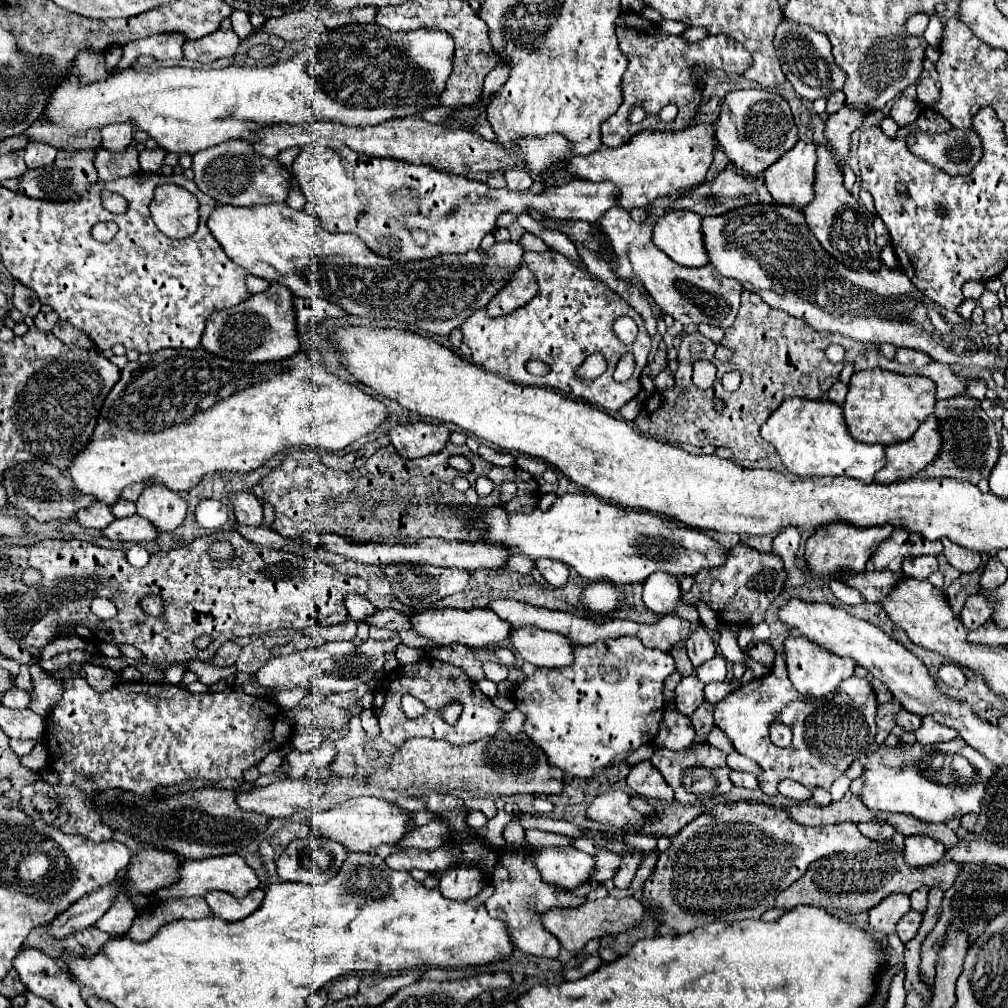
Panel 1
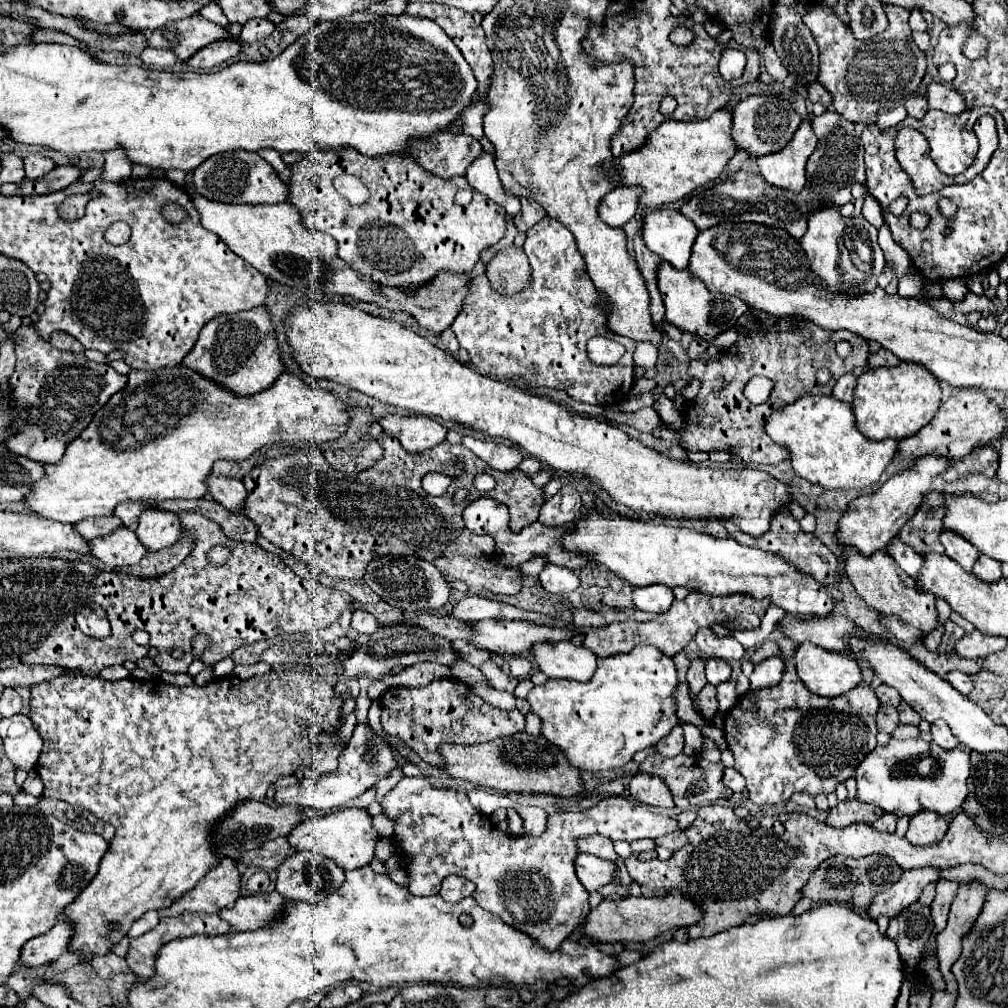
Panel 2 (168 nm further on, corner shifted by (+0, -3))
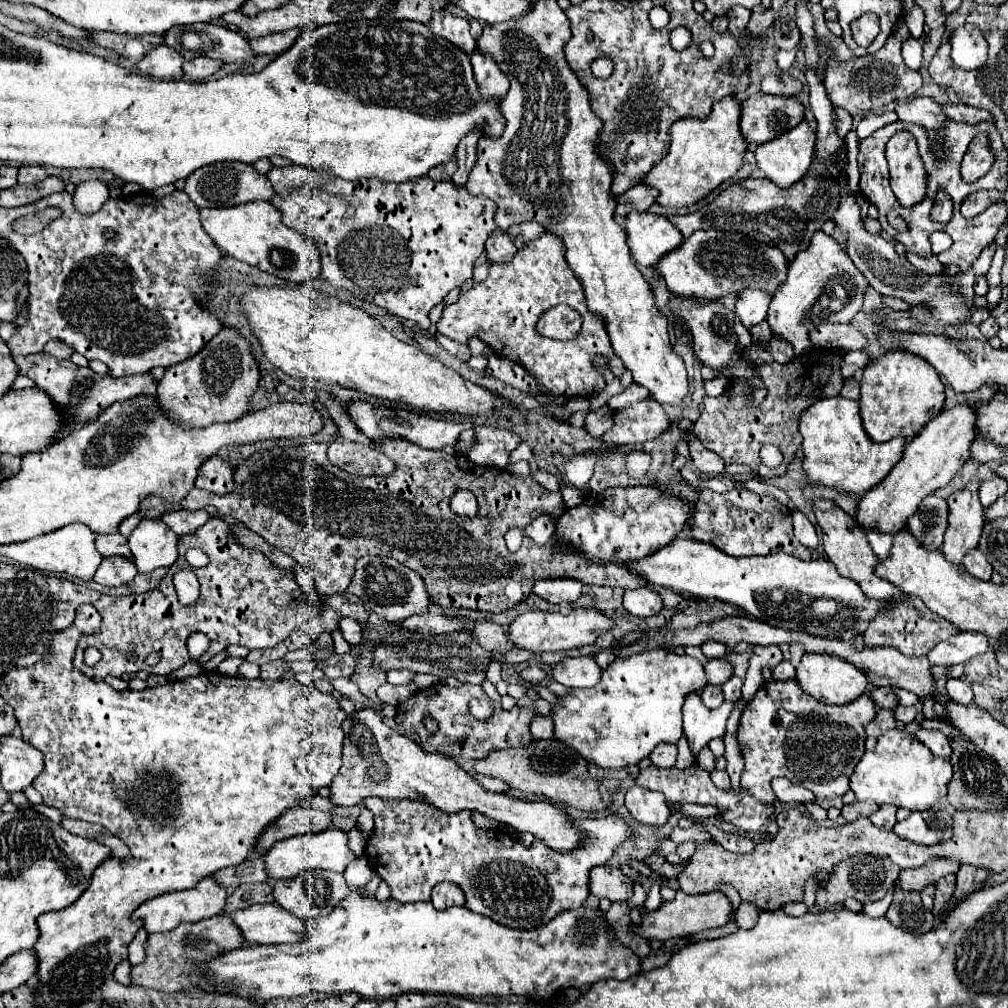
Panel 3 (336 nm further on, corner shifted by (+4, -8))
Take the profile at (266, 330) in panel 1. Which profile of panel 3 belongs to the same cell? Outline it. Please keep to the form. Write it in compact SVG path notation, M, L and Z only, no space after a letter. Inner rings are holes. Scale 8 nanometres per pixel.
M223 328L193 358L167 368L157 386L157 400L167 410L171 422L191 428L205 428L215 422L233 422L241 418L257 390L259 368L251 356L249 342L233 328Z

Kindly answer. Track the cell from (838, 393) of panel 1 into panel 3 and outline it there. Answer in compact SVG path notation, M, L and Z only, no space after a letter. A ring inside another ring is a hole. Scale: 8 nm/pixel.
M853 378L845 380L845 384L841 388L841 396L849 398L849 400L859 400L859 382Z

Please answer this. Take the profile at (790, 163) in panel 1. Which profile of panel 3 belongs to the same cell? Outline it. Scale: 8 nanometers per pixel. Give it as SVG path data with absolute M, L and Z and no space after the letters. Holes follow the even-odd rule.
M803 120L779 138L763 142L763 146L757 146L755 156L759 168L773 184L789 188L807 174L807 168L813 160L813 150L815 132Z

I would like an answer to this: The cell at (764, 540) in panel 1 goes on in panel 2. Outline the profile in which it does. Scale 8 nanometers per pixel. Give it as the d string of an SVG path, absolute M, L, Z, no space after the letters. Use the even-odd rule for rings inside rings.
M781 509L773 521L771 521L771 529L761 535L761 537L751 537L751 535L745 535L739 527L735 527L733 523L725 521L723 523L729 531L729 537L735 539L737 543L741 545L747 545L747 547L753 547L753 549L763 549L763 551L769 551L769 553L775 553L783 559L789 559L791 565L795 565L801 573L807 573L811 577L815 577L815 581L825 581L825 585L839 585L841 583L841 575L839 575L839 563L843 559L835 557L815 535L809 535L809 533L803 533L799 529L799 521L791 515L789 509Z

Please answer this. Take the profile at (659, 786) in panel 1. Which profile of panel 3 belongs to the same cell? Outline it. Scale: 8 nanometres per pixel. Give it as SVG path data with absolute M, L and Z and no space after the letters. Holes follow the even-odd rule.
M641 786L629 788L629 792L625 794L625 808L637 822L645 826L663 826L671 814L663 794L643 790Z

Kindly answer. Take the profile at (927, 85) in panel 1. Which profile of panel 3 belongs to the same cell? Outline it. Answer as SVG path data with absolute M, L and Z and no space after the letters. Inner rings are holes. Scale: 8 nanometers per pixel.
M951 104L951 106L943 106L945 114L955 120L955 122L965 122L965 124L979 124L979 122L989 122L993 120L991 114L987 110L977 110L973 106L967 104Z

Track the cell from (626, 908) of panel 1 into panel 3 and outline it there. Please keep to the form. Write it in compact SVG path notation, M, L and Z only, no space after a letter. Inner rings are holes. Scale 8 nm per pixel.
M677 890L677 896L673 902L663 902L659 910L643 916L643 926L639 928L639 932L647 940L665 942L665 940L675 938L675 936L695 934L695 932L703 932L703 930L711 930L711 928L721 928L721 926L729 924L733 914L735 914L735 910L733 910L733 906L729 906L729 898L721 892L689 896L689 894L683 894L681 890Z

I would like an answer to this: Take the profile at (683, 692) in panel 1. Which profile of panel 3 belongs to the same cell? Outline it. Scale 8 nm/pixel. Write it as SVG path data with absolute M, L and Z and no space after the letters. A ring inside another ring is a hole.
M705 686L705 690L701 692L701 700L707 708L717 708L719 704L723 704L723 692L721 686Z

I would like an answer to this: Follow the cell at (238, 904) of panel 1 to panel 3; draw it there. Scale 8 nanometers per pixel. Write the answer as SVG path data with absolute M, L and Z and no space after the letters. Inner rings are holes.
M253 904L231 918L249 944L295 944L307 938L307 924L277 904Z

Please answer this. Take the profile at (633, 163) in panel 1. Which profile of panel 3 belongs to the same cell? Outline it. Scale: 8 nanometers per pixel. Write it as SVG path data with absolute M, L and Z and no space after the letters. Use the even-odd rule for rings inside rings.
M727 96L715 102L711 114L705 120L683 118L671 126L671 148L667 156L659 164L655 164L645 178L647 186L659 190L657 202L661 206L693 206L695 202L711 194L721 182L729 180L733 174L739 172L739 168L743 166L743 156L747 152L747 140L739 130L739 118L739 100L735 96Z

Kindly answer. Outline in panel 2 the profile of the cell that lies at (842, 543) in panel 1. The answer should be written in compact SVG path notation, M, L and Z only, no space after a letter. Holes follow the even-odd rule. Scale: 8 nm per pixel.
M921 457L921 459L917 459L917 463L911 469L907 469L901 475L895 475L887 483L883 483L879 491L857 497L855 501L849 503L847 511L839 519L835 541L839 545L855 547L865 557L871 557L875 551L885 549L889 545L889 541L899 535L901 527L909 521L909 517L917 513L917 509L923 501L923 495L929 491L933 477L941 475L947 467L949 467L947 459Z

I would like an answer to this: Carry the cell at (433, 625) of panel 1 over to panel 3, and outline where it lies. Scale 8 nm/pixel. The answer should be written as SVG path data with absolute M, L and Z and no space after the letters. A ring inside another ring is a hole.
M573 608L569 614L561 612L525 612L521 614L509 630L509 638L515 642L519 650L529 650L529 652L557 652L557 650L571 650L571 648L581 648L587 644L593 644L603 632L611 630L615 622L601 614L599 610L593 608Z

